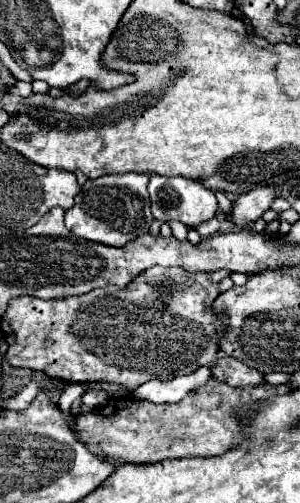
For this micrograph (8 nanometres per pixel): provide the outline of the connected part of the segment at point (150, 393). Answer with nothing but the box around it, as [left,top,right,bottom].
[131,366,211,404]

